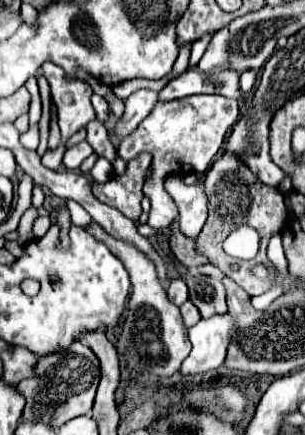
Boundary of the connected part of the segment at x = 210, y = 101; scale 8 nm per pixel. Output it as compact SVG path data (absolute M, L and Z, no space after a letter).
M194 95L188 99L178 99L170 103L158 103L154 111L118 145L118 155L130 161L138 153L152 153L152 177L144 185L144 195L148 195L152 207L148 215L148 225L152 229L168 227L176 217L178 209L170 195L164 191L166 175L200 173L204 175L218 155L226 133L238 121L238 103L222 95Z

